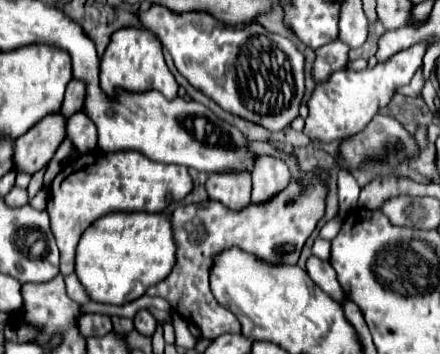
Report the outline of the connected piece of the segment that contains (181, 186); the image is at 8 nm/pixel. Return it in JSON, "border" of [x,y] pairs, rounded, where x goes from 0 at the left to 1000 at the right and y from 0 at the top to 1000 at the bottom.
{"border":[[[311,427],[284,432],[198,432],[157,455],[116,517],[107,602],[116,647],[139,709],[139,777],[170,766],[170,703],[189,653],[225,613],[252,596],[334,596],[361,602],[384,573],[420,562],[439,534],[439,511],[420,472],[370,466],[334,449]]]}

